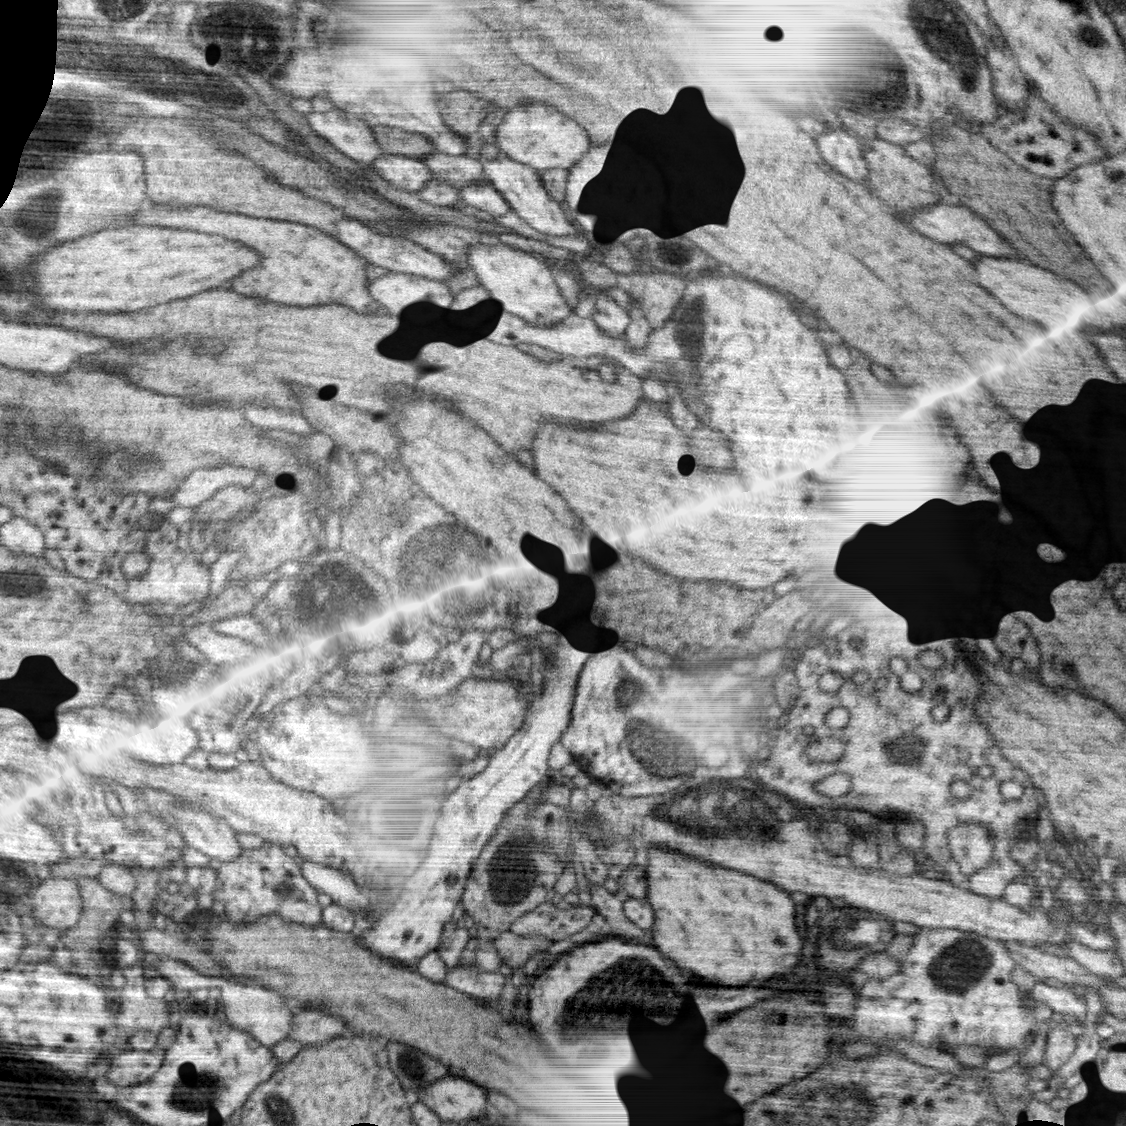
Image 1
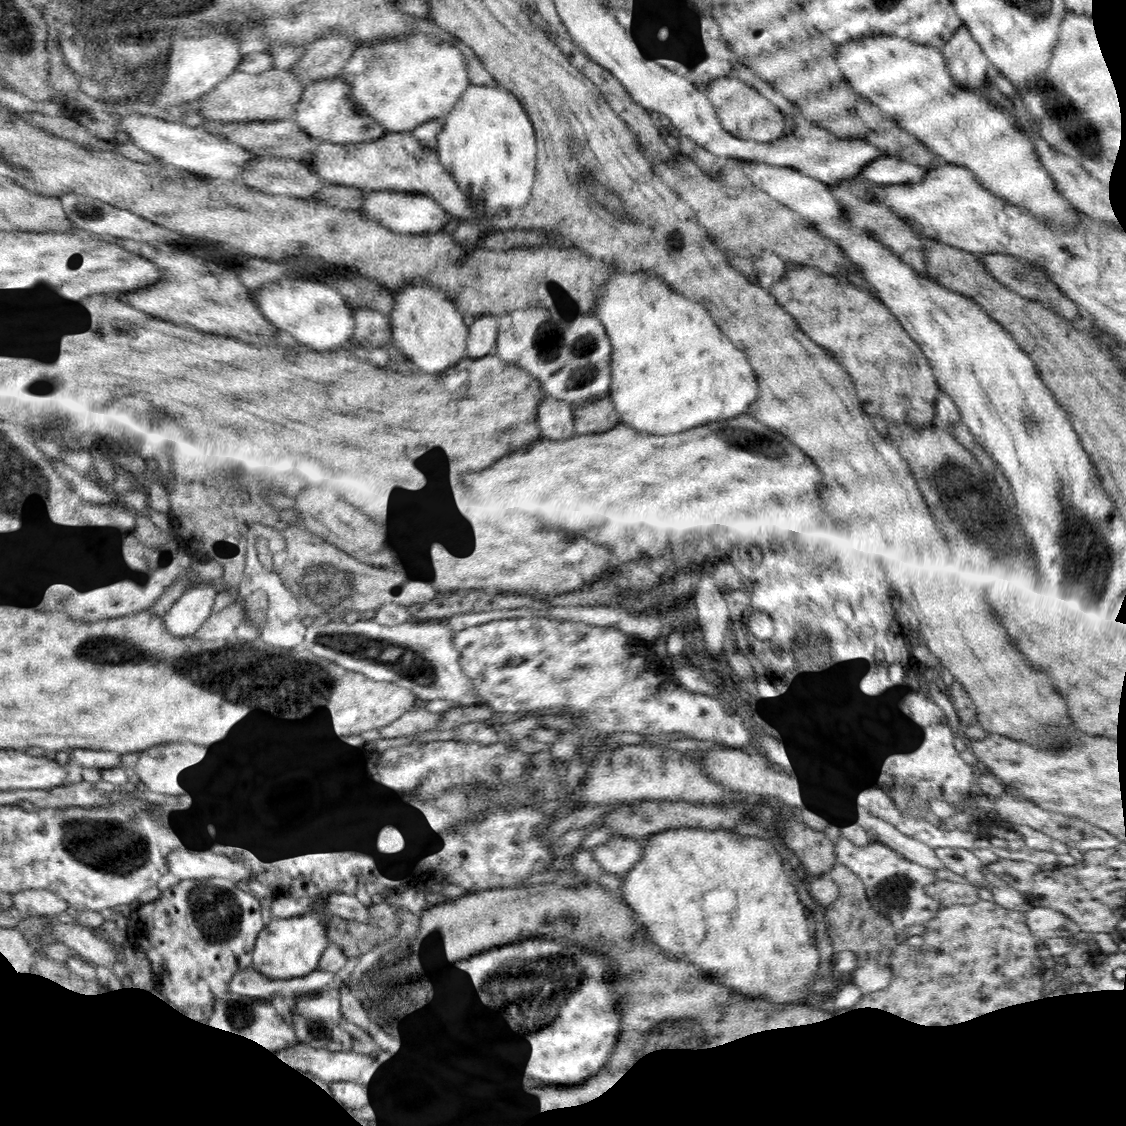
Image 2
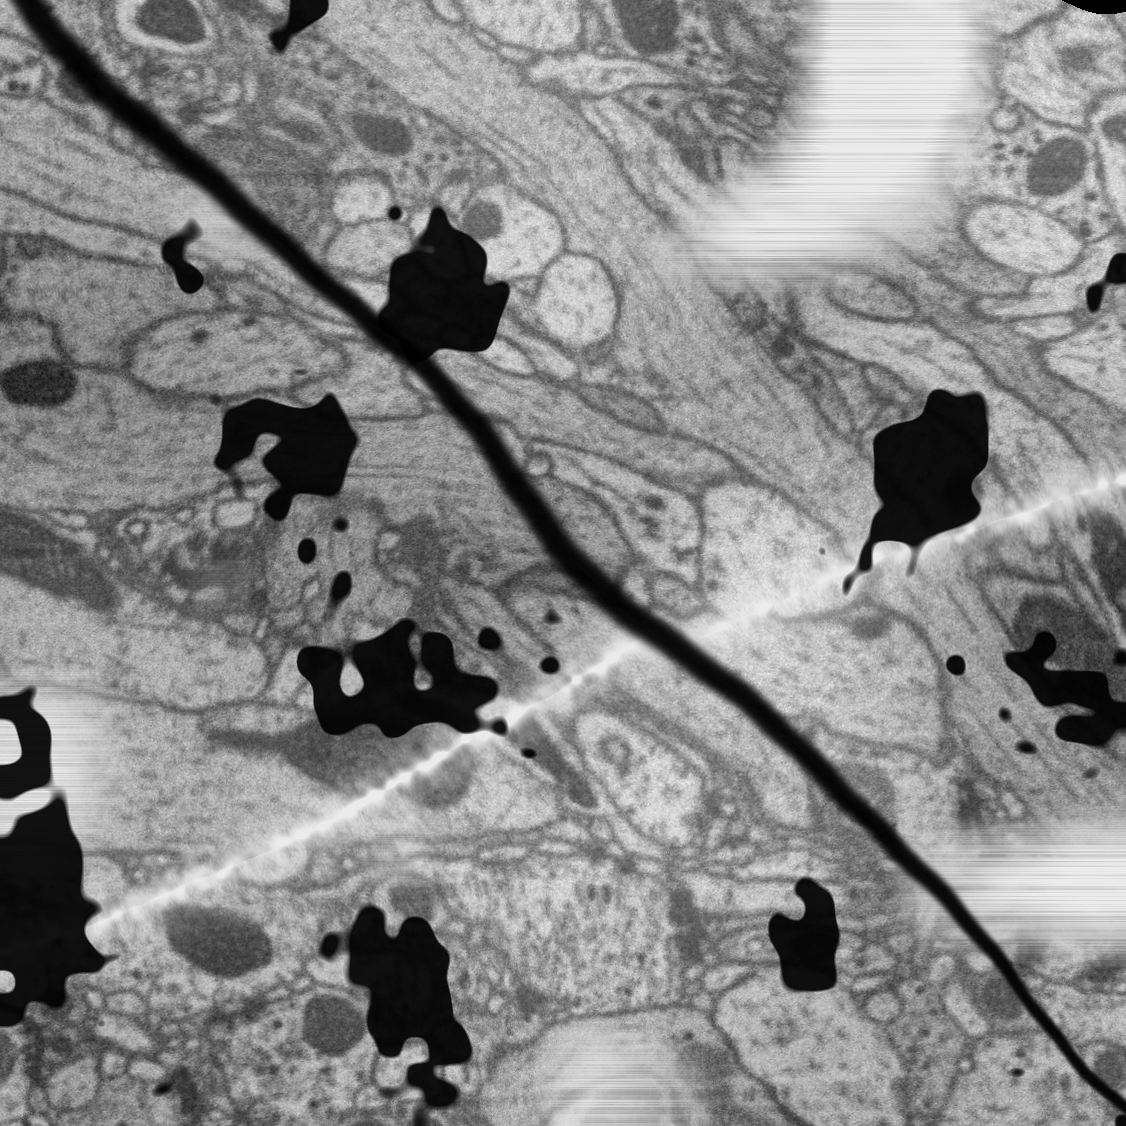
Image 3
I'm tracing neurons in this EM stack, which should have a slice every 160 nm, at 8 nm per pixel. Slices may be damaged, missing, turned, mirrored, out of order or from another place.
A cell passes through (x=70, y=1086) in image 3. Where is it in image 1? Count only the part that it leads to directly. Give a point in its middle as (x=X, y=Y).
(x=58, y=906)

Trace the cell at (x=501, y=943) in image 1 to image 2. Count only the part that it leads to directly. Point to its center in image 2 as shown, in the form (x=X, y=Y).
(x=354, y=940)

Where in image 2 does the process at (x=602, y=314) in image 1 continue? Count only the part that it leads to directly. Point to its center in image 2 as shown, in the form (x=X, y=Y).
(x=482, y=336)

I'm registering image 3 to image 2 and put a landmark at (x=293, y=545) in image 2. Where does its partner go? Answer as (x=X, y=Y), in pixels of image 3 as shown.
(x=373, y=601)

